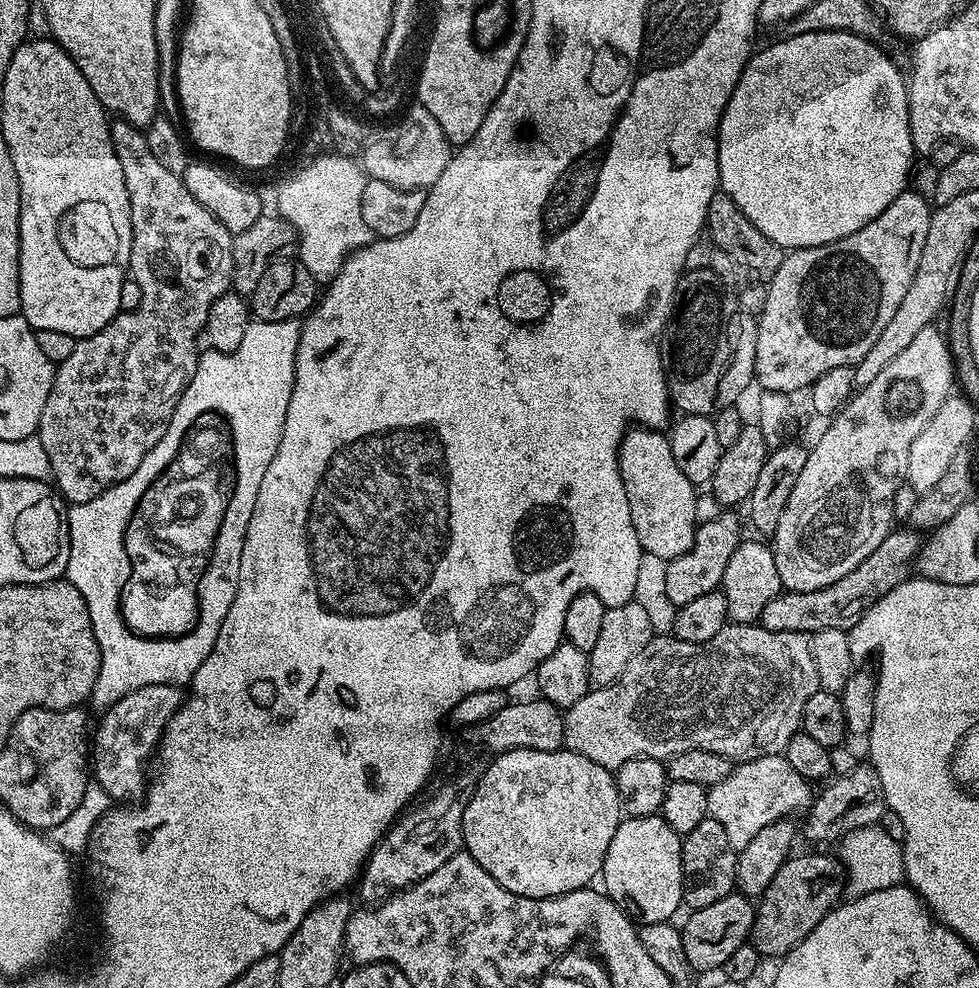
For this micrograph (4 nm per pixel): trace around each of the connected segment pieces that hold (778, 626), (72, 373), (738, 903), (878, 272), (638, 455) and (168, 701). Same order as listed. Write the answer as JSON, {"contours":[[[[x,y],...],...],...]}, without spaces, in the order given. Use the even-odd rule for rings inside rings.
{"contours":[[[[900,526],[888,533],[882,542],[878,542],[878,550],[870,554],[850,574],[838,578],[830,586],[822,586],[822,590],[806,590],[805,592],[789,592],[781,590],[773,600],[766,602],[766,610],[762,610],[759,625],[771,632],[803,632],[811,634],[818,630],[831,628],[852,628],[861,620],[894,586],[909,579],[916,558],[922,547],[922,536],[919,531],[908,526]]],[[[119,118],[113,119],[110,127],[112,130],[112,145],[114,146],[114,152],[118,154],[118,162],[122,162],[122,178],[126,178],[126,190],[130,198],[132,241],[130,242],[130,258],[128,259],[127,271],[130,273],[131,279],[136,280],[144,288],[144,293],[142,294],[141,305],[137,309],[132,312],[119,311],[105,328],[77,339],[73,343],[76,345],[69,350],[68,357],[61,364],[59,361],[58,367],[55,369],[50,386],[50,398],[46,398],[46,406],[42,406],[42,418],[40,419],[38,435],[42,442],[42,450],[46,450],[46,458],[50,458],[51,479],[54,481],[54,487],[69,505],[90,502],[90,498],[98,498],[98,494],[102,494],[118,482],[130,478],[130,474],[134,474],[134,470],[138,470],[138,462],[142,462],[142,458],[146,458],[149,450],[160,441],[162,434],[166,434],[168,423],[176,409],[176,403],[180,401],[180,395],[186,390],[186,386],[196,369],[198,332],[208,325],[208,315],[212,303],[232,288],[232,275],[234,274],[233,233],[228,232],[226,226],[222,226],[222,222],[218,222],[218,218],[214,218],[214,214],[210,214],[210,210],[206,210],[206,206],[202,206],[202,202],[194,199],[194,194],[190,194],[190,190],[186,190],[181,177],[170,174],[170,170],[166,170],[166,166],[158,163],[158,158],[154,158],[154,154],[150,150],[150,142],[146,142],[144,132],[141,129]]],[[[733,894],[726,898],[718,898],[710,906],[702,906],[691,913],[685,924],[682,924],[682,946],[686,946],[686,958],[690,966],[697,972],[712,972],[723,969],[726,958],[738,950],[738,946],[749,943],[756,904],[743,894]]],[[[905,190],[874,222],[866,222],[862,230],[854,230],[846,238],[838,242],[830,242],[826,246],[814,246],[813,248],[797,248],[789,251],[784,257],[782,266],[778,266],[778,274],[774,274],[772,280],[766,284],[766,304],[758,313],[756,321],[756,375],[754,380],[761,384],[764,391],[784,392],[795,394],[799,388],[807,389],[815,380],[822,378],[826,370],[834,370],[838,366],[855,366],[863,359],[867,351],[870,350],[874,342],[878,341],[878,336],[882,330],[886,330],[886,322],[894,318],[894,313],[898,310],[898,305],[902,303],[902,298],[906,298],[906,290],[910,290],[910,282],[914,270],[918,270],[918,258],[922,258],[922,246],[926,246],[926,230],[930,230],[930,218],[933,209],[928,208],[929,201],[919,196],[913,190]]],[[[643,426],[629,427],[620,444],[620,473],[626,486],[626,498],[630,502],[630,518],[634,522],[634,534],[638,534],[641,549],[658,555],[666,561],[678,558],[690,550],[696,537],[698,519],[695,514],[697,489],[682,474],[678,462],[674,462],[674,450],[670,450],[670,439],[663,431]]],[[[151,684],[150,686],[138,686],[138,690],[130,690],[114,706],[103,709],[100,725],[95,725],[94,739],[90,744],[90,772],[95,783],[106,790],[106,794],[116,802],[132,802],[145,791],[146,772],[144,767],[149,767],[154,753],[159,749],[160,740],[164,737],[164,728],[170,722],[182,703],[181,689],[175,684]]]]}

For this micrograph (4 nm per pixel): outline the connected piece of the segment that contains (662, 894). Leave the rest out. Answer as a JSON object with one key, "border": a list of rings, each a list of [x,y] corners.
{"border":[[[659,814],[621,819],[614,842],[606,850],[603,891],[633,917],[641,916],[644,924],[671,921],[672,915],[682,908],[684,898],[681,843],[681,833],[674,831]]]}

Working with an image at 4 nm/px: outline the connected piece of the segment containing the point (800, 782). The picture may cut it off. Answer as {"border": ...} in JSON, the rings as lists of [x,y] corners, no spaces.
{"border":[[[783,755],[746,760],[737,763],[730,775],[708,789],[708,815],[726,830],[730,846],[739,850],[762,830],[762,826],[791,817],[791,812],[803,813],[813,802],[812,788],[809,780],[802,778]]]}

